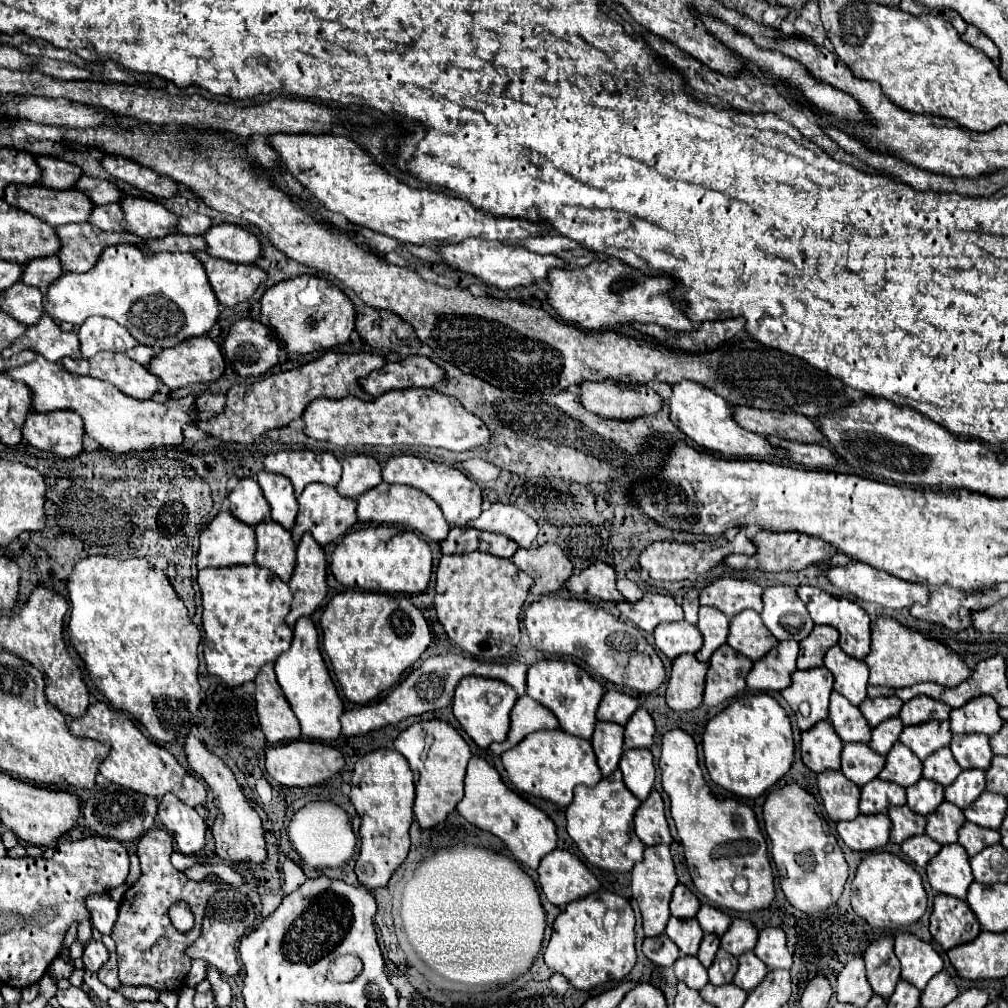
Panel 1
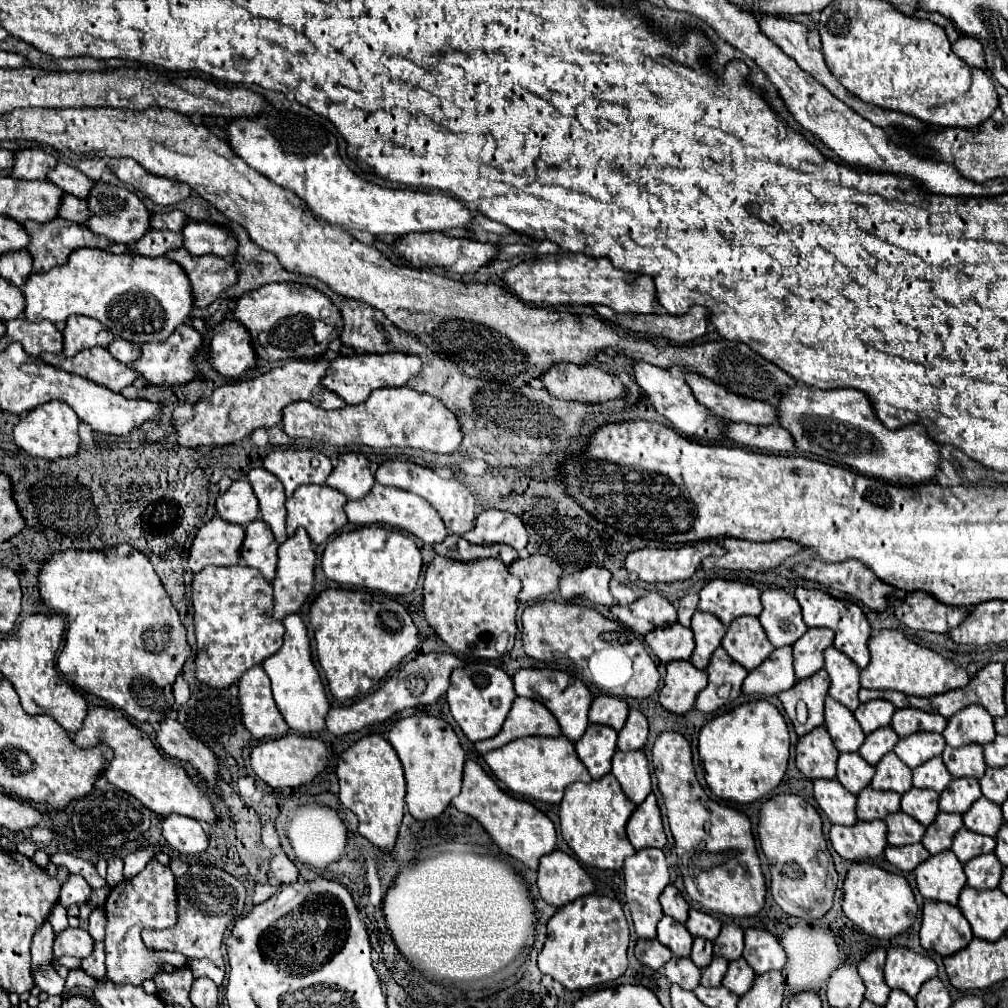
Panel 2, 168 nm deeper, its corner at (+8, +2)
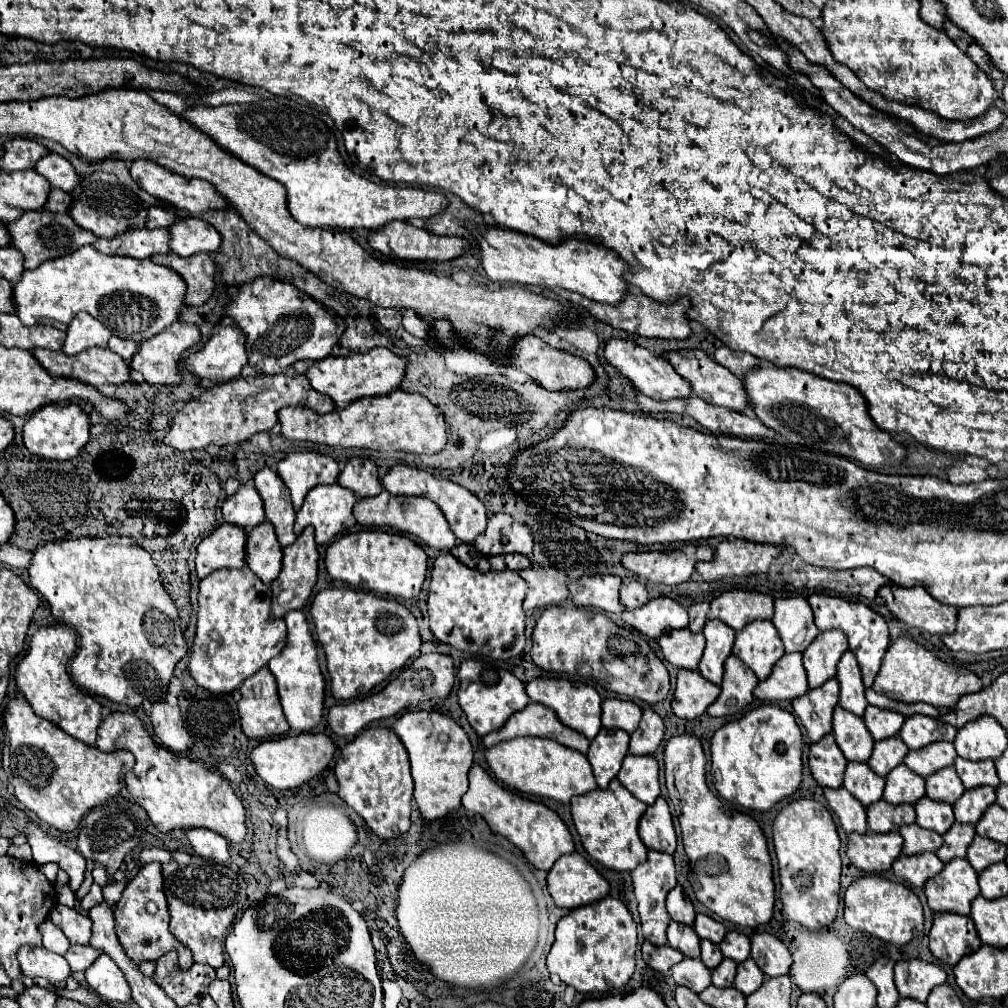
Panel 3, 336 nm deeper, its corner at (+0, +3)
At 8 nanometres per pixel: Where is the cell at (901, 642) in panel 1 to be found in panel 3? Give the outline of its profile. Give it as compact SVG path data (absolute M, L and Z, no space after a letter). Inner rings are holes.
M899 638L889 646L881 670L873 682L873 690L877 694L885 694L893 700L901 700L907 704L925 702L935 708L953 708L961 696L983 690L983 682L977 674L965 668L955 668L935 658L931 652L927 652L921 644L913 642L911 638Z

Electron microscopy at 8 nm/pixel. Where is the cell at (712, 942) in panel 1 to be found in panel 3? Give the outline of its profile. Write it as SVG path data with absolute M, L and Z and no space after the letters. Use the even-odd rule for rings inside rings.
M701 942L701 960L709 970L713 970L721 964L723 954L721 954L719 946L715 946L713 942Z

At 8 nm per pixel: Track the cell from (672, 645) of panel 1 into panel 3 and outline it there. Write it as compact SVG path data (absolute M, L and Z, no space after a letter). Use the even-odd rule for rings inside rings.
M683 628L659 638L659 646L665 660L675 668L697 670L705 650L705 638L703 634L691 634L689 628Z

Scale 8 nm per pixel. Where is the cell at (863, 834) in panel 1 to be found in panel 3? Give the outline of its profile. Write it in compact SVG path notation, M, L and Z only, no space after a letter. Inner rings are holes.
M897 832L889 834L849 834L847 856L853 866L867 874L881 874L887 872L895 858L901 856L903 838Z

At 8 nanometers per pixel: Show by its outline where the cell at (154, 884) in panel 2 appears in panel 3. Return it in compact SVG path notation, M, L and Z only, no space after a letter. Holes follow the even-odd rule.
M159 862L145 864L123 890L121 900L115 904L115 930L117 930L121 946L127 950L127 954L135 958L137 964L143 960L157 960L161 954L169 952L171 948L179 952L177 966L181 970L189 970L189 966L193 964L193 956L187 950L187 946L183 946L169 932L169 910L167 910L167 898L163 898L163 876L159 874ZM149 902L155 902L157 906L155 914L147 912Z

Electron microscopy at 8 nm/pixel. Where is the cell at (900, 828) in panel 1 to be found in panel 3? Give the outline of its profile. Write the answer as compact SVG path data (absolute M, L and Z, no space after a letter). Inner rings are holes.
M917 824L901 826L899 834L905 840L905 846L903 846L905 856L917 856L917 854L923 854L923 852L935 852L943 844L943 838L939 834L923 830Z

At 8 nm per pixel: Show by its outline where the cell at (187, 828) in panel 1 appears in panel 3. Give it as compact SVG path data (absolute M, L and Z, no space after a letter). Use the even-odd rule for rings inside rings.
M191 828L187 830L187 838L195 854L199 854L201 858L209 858L221 864L229 860L229 842L217 832L209 832L205 828Z

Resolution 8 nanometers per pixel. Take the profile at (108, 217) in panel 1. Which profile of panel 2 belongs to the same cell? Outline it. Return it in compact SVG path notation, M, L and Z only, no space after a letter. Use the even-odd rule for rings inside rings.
M63 195L63 201L61 201L61 209L59 209L59 217L63 219L69 219L73 223L81 223L85 225L87 219L91 219L91 209L87 207L85 199L79 199L75 195Z

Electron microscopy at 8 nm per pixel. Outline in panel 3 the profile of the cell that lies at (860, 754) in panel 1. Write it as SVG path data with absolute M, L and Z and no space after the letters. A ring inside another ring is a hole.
M849 762L845 770L845 782L843 786L863 804L871 806L873 802L881 800L885 780L879 778L867 764L861 762Z

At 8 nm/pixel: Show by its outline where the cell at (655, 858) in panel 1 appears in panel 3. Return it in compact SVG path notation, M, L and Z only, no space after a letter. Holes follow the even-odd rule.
M649 852L647 862L639 864L633 870L633 890L635 890L635 898L639 902L639 916L641 916L641 928L643 928L643 936L657 946L667 944L667 926L671 922L667 910L665 910L665 898L669 894L669 890L673 890L677 884L675 880L675 864L673 864L673 856L669 854L659 854L659 852Z

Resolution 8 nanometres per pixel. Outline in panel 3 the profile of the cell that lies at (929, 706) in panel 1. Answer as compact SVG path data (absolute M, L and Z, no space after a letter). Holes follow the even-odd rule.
M911 716L905 720L901 740L909 750L921 750L933 742L953 742L957 730L929 716Z

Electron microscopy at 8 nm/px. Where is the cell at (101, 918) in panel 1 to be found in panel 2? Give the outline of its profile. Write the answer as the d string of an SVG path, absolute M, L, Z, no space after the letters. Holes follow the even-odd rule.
M69 875L67 883L63 885L59 903L63 907L71 907L71 905L89 905L91 903L91 887L87 885L87 881L79 875Z

